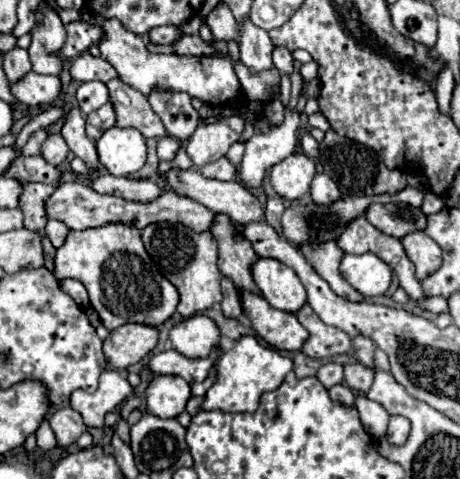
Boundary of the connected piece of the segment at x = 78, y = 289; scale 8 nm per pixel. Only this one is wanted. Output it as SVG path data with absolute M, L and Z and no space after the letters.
M62 279L62 281L60 281L60 289L62 289L66 295L70 295L70 297L76 301L78 307L86 309L86 307L90 305L90 303L88 303L88 293L86 293L86 289L84 289L84 285L82 285L80 281L76 281L76 279Z

